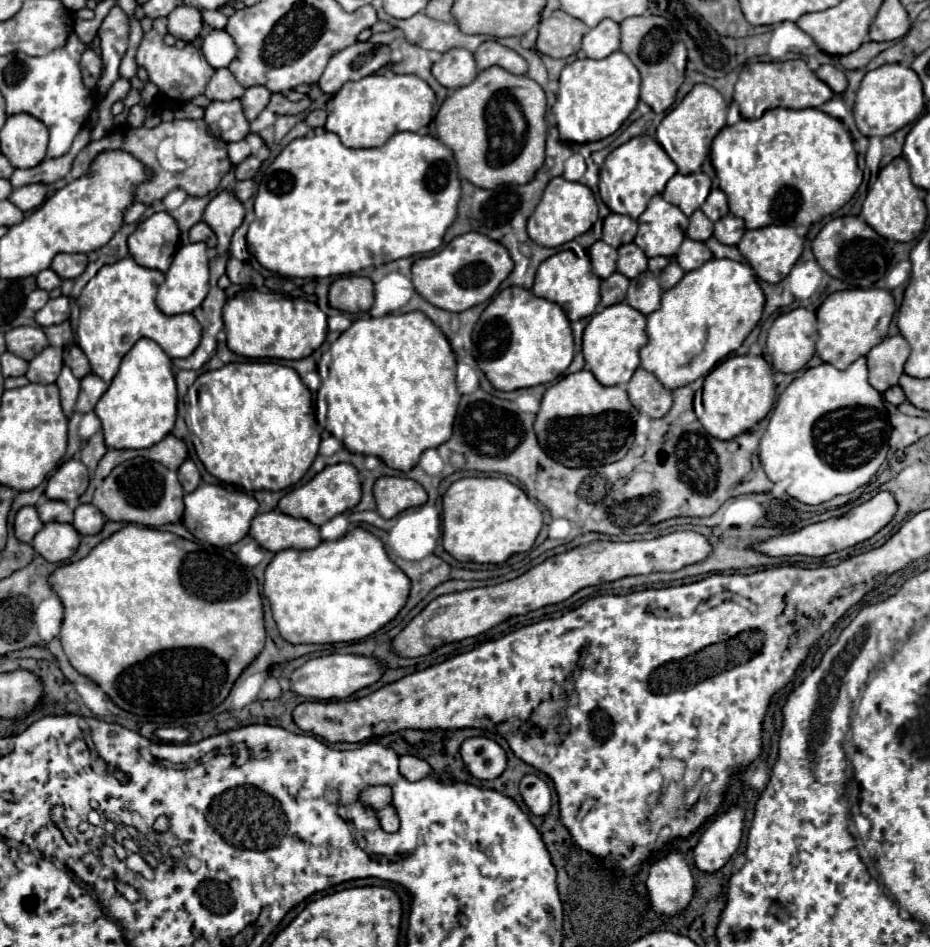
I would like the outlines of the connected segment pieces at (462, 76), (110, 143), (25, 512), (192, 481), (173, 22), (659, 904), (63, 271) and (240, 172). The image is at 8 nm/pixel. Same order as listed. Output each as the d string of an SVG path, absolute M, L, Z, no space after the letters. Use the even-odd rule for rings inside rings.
M452 48L444 52L442 58L432 66L432 74L444 88L456 90L470 84L476 78L478 68L474 64L474 56L468 50Z
M172 120L172 122L160 122L156 128L120 126L102 140L90 142L76 156L70 176L80 178L90 174L90 166L96 160L96 156L110 150L124 150L144 164L148 180L140 182L134 194L136 200L142 202L144 206L150 206L154 200L162 200L174 188L186 190L188 196L206 196L208 192L216 190L222 176L232 168L226 154L226 142L214 138L208 132L204 120Z
M24 506L18 514L16 514L16 520L14 520L14 534L20 542L30 542L36 532L40 532L42 528L42 520L36 512L34 506Z
M186 460L180 468L178 468L178 480L184 488L184 492L194 492L200 484L200 472L196 468L196 464L192 460Z
M180 4L168 14L168 32L176 40L192 42L194 38L198 38L200 30L202 30L202 20L200 20L200 12L196 8Z
M672 852L650 866L646 880L650 908L664 916L678 916L694 896L694 878L682 854Z
M58 254L52 260L52 270L62 278L78 278L88 264L88 256L86 254Z
M248 156L244 162L240 162L236 166L236 178L238 180L250 180L258 172L258 168L260 168L258 156Z

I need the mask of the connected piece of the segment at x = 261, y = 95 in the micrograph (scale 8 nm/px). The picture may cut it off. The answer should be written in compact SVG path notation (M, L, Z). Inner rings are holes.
M252 86L244 92L240 102L242 102L244 114L246 114L248 120L254 120L266 108L266 104L270 100L270 94L272 92L268 92L268 88L264 88L264 86Z

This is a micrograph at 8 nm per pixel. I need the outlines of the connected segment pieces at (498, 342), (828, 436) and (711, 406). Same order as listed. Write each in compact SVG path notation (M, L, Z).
M510 286L492 298L474 328L472 340L472 356L480 370L502 392L554 382L574 358L572 328L564 310L520 286Z
M864 358L856 360L846 370L838 370L832 364L820 364L816 368L808 368L780 394L770 414L768 428L760 440L760 462L772 482L784 484L786 494L802 504L822 504L834 496L850 494L858 486L870 482L886 460L888 430L888 412L882 394L868 384Z
M730 356L706 376L702 388L704 414L696 410L696 417L708 434L718 440L732 440L760 422L770 412L774 398L774 368L762 356Z

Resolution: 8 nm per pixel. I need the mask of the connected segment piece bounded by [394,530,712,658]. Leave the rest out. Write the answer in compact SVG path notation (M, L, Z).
M690 530L638 542L590 542L564 554L556 554L510 582L438 596L394 638L394 650L406 658L424 656L442 644L484 634L512 616L520 616L548 604L558 604L586 586L596 586L636 574L674 572L684 566L702 562L710 554L712 544L706 540L706 536Z

